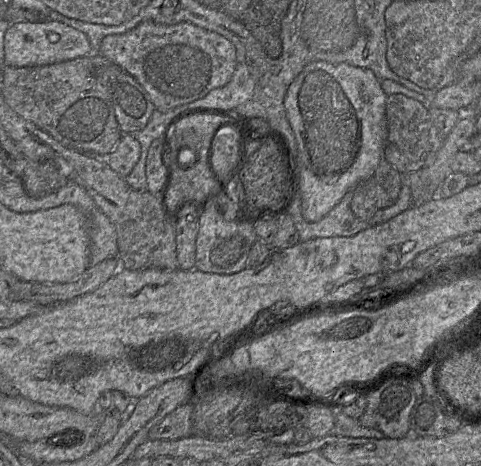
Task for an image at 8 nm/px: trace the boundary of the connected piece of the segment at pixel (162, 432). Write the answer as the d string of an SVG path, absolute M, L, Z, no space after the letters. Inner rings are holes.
M192 402L180 405L150 429L148 440L180 439L192 435L192 412Z

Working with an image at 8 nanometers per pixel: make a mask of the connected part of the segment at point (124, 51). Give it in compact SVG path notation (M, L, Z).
M143 21L128 32L104 37L99 54L132 75L145 89L156 110L161 112L201 99L211 90L226 85L237 64L236 49L228 39L189 22L163 25Z

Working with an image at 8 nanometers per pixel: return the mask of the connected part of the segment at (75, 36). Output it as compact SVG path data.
M20 22L12 24L4 36L5 67L35 67L80 58L91 54L88 37L61 22Z

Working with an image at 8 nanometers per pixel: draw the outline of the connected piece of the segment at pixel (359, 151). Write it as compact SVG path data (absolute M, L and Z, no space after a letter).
M311 62L289 85L284 107L297 142L297 189L300 189L302 216L306 221L321 220L349 190L372 176L384 159L386 99L387 94L382 90L380 80L370 69L347 63Z

